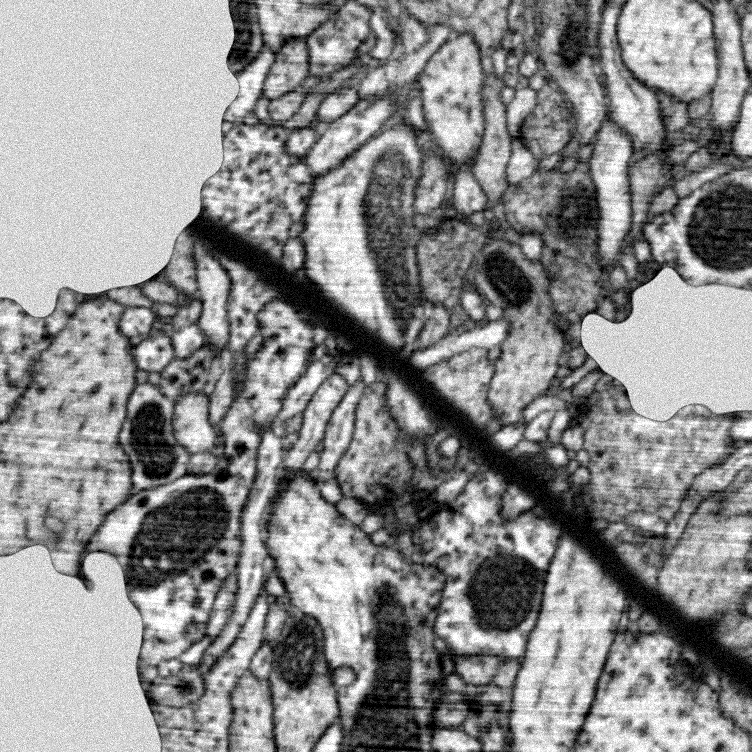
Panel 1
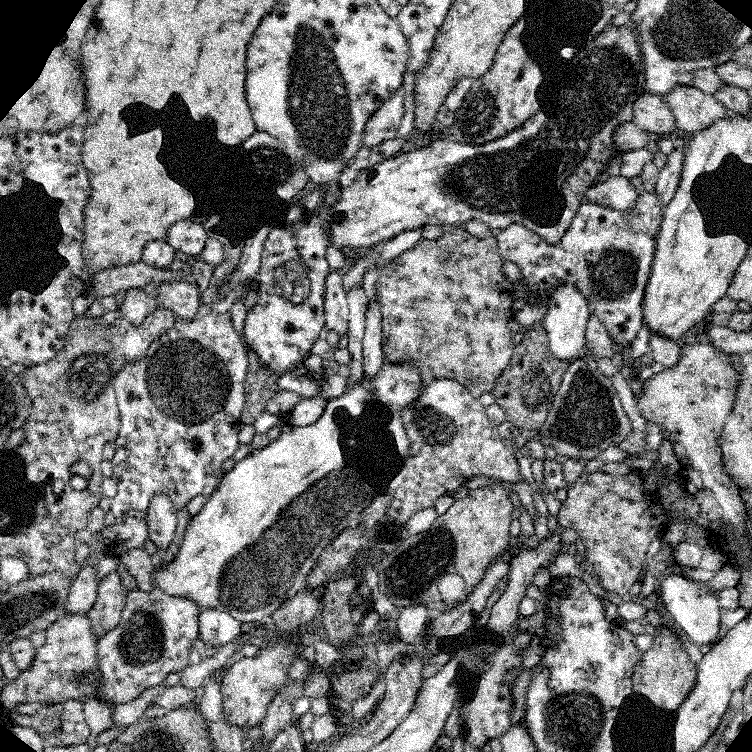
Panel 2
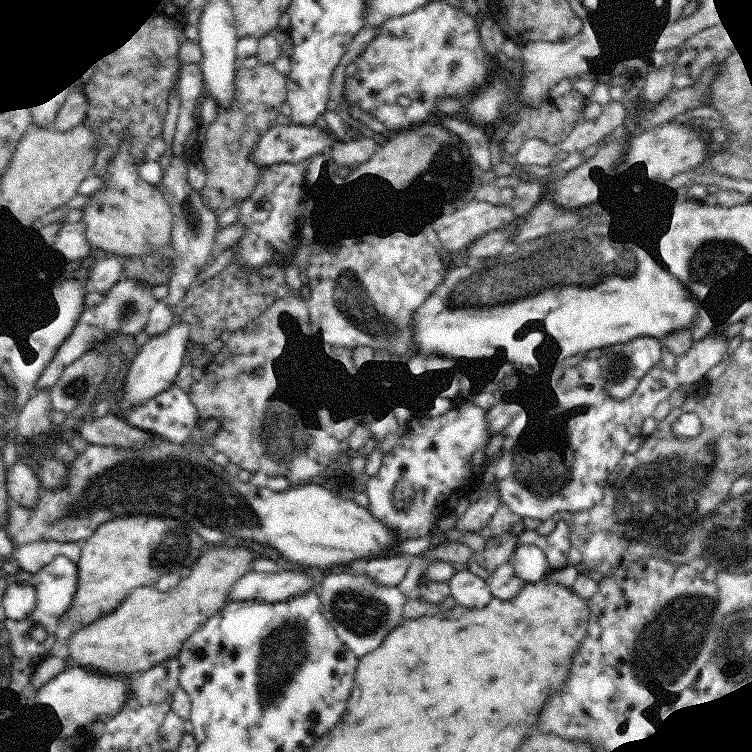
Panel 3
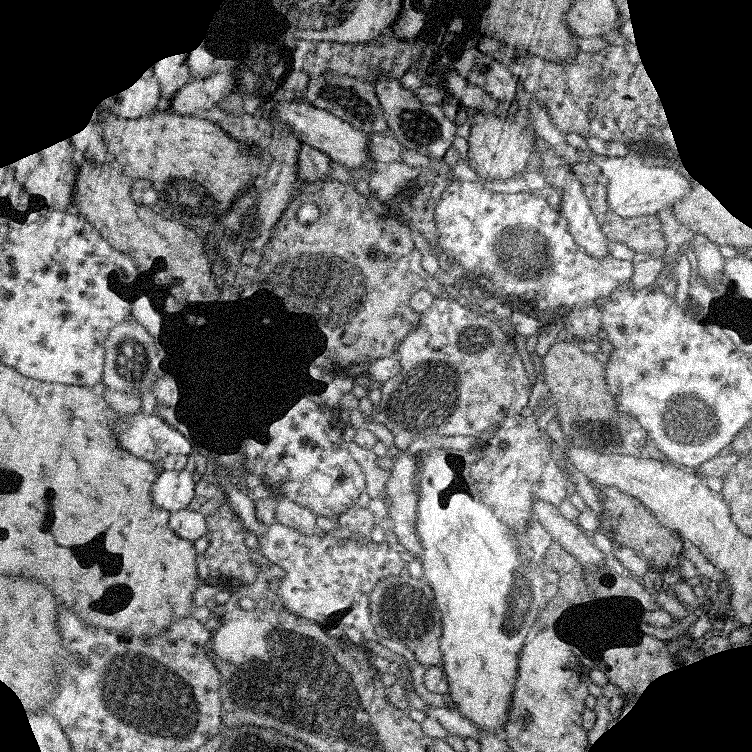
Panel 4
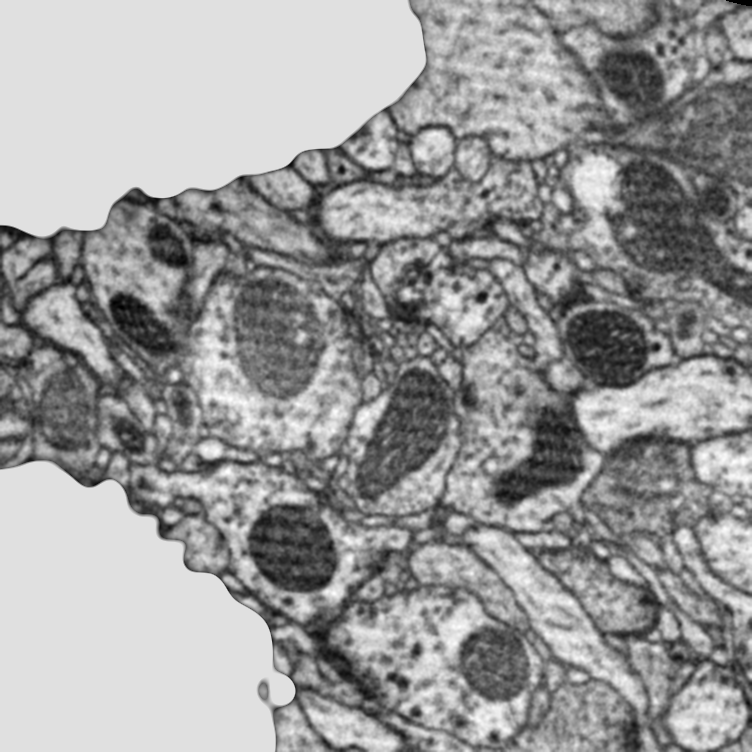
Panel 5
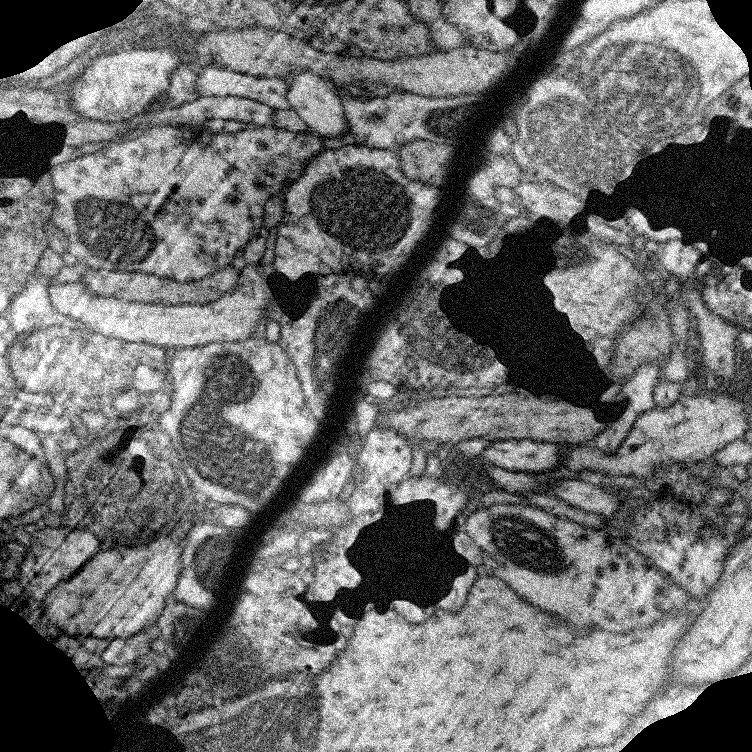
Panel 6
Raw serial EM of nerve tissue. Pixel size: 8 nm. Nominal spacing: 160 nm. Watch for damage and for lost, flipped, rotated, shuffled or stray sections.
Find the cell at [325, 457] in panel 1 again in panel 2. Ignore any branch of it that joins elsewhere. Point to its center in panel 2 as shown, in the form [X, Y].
[374, 354]

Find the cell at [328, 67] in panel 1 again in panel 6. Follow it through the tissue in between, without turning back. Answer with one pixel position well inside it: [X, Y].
[57, 554]

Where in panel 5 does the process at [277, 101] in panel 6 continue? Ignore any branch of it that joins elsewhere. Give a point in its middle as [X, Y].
[339, 726]

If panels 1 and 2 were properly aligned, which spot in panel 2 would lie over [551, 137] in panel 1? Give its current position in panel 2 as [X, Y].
[372, 688]

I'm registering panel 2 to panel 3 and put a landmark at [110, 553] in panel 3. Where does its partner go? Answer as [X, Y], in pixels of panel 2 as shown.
[522, 91]

